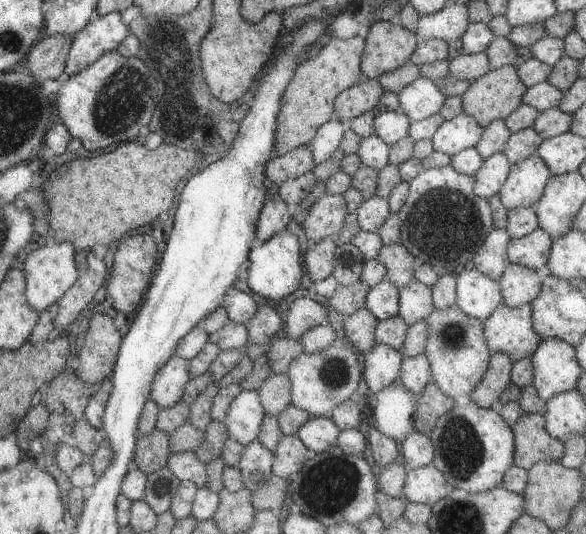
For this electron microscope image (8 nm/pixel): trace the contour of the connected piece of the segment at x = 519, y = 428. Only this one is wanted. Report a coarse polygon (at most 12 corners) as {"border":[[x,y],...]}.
{"border":[[537,413],[510,428],[512,465],[528,471],[538,461],[559,462],[563,442],[544,431]]}

